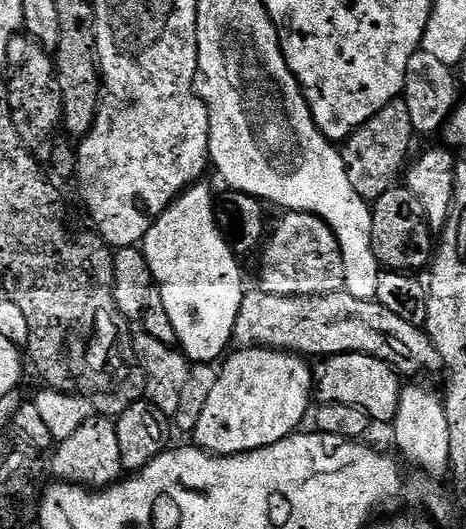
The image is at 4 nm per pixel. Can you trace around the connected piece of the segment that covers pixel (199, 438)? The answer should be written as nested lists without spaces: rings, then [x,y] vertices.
[[[244,348],[234,350],[218,368],[218,381],[208,394],[208,402],[192,433],[193,443],[213,456],[237,456],[239,452],[272,446],[303,427],[302,419],[311,411],[310,396],[316,392],[316,376],[301,355],[279,352],[276,348]]]

